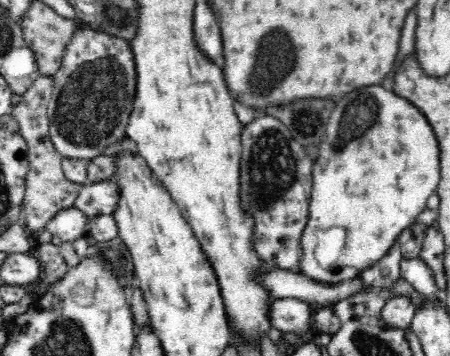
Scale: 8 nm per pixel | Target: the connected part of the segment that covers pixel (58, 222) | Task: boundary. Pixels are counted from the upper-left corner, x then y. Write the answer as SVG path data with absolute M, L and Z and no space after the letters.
M73 206L59 211L45 228L51 232L53 238L57 238L60 243L71 242L84 237L86 234L88 217L83 211Z

